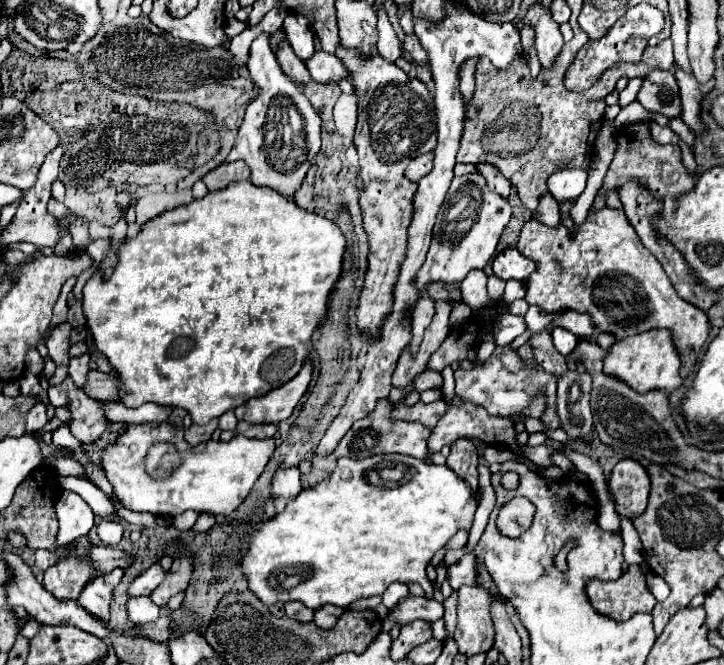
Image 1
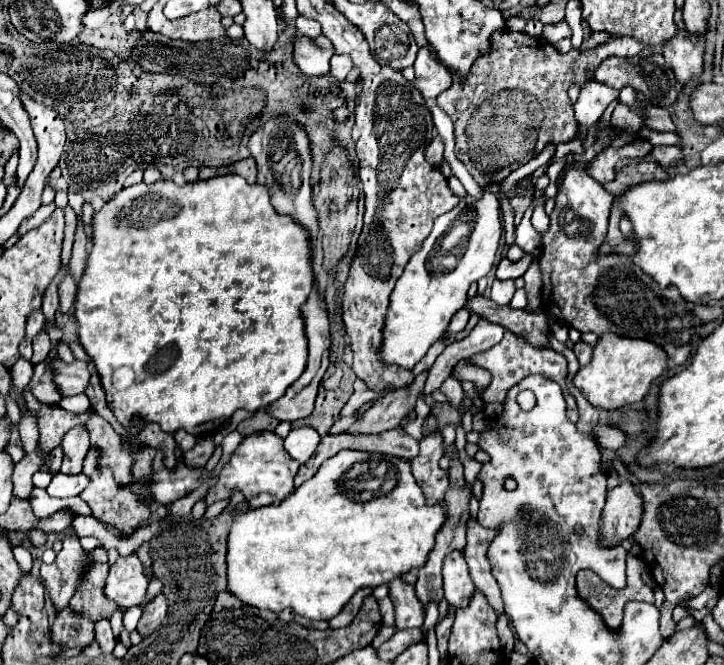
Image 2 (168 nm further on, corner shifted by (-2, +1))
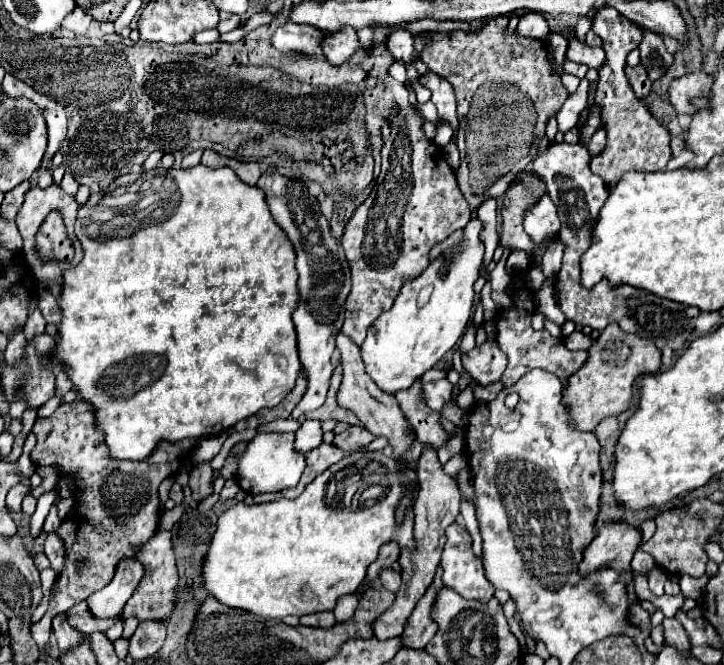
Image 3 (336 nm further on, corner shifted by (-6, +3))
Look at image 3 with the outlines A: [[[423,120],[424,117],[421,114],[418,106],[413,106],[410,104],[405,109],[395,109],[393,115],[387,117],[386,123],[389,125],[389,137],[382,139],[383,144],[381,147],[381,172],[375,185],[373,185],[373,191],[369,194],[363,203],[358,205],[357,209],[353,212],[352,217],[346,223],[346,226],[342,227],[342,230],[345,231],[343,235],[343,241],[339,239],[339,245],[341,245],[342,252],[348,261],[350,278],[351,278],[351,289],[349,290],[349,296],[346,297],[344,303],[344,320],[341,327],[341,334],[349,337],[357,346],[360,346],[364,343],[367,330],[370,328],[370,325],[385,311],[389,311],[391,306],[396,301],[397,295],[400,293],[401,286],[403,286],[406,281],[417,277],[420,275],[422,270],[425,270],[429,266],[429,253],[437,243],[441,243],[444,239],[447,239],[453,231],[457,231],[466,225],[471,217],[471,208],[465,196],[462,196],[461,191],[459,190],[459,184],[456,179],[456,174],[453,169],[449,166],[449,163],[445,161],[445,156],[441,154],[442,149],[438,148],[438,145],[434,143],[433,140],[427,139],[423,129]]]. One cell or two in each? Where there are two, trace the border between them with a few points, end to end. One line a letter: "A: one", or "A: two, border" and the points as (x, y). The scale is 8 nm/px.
A: one

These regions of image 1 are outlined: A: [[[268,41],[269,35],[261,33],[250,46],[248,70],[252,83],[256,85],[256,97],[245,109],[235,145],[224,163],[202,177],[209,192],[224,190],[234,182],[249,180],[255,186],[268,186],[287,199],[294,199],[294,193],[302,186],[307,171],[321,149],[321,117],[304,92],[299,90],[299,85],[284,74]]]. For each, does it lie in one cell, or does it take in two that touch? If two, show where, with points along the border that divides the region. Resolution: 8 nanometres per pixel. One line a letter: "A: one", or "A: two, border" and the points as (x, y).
A: two, border (224, 163), (241, 160), (249, 168), (249, 179)

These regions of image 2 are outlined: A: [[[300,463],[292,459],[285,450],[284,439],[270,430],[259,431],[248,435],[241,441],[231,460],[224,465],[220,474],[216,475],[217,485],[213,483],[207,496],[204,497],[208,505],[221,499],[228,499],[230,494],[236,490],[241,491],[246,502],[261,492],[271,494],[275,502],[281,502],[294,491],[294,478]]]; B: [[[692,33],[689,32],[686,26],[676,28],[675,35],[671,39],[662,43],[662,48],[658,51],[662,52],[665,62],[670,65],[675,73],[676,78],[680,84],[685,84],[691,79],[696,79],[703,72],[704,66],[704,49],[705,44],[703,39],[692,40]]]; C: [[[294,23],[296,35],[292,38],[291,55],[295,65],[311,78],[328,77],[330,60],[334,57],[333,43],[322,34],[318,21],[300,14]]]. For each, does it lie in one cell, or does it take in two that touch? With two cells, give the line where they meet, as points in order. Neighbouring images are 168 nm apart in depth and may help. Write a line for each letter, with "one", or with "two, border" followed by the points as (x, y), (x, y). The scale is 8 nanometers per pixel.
A: one
B: one
C: two, border (296, 33), (298, 36), (304, 34), (312, 38), (321, 34)

